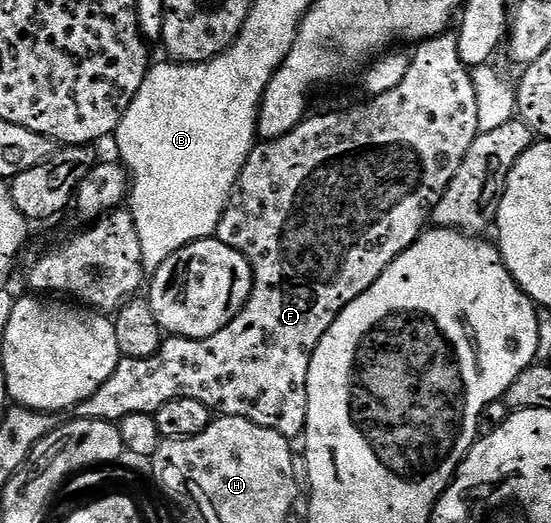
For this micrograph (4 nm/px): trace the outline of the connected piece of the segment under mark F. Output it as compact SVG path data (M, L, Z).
M445 32L439 34L437 38L428 38L427 41L419 43L420 50L408 63L406 76L402 76L402 84L398 88L392 88L390 92L384 92L369 97L369 102L364 102L361 106L352 106L349 110L340 110L337 114L316 114L305 117L304 121L299 122L286 136L278 136L267 140L257 141L253 146L242 172L232 189L232 195L228 198L228 206L224 209L224 215L220 217L220 223L214 235L222 244L230 244L242 256L249 260L260 258L258 262L258 281L252 287L252 294L248 297L248 303L244 305L244 310L226 328L214 332L214 336L205 338L178 338L168 336L160 343L160 350L154 352L154 356L145 358L125 358L121 357L118 368L90 396L85 402L79 402L74 407L74 414L77 418L89 418L90 420L106 420L107 422L119 423L126 416L135 414L155 415L162 404L170 400L179 398L189 398L198 400L206 404L209 410L217 415L226 418L245 418L262 428L270 428L278 432L289 440L299 439L304 433L306 424L306 412L308 411L308 377L310 376L310 360L318 348L318 344L329 334L334 324L334 320L340 317L340 313L348 309L351 302L355 302L358 296L366 292L386 272L388 265L394 261L406 248L410 248L416 239L424 233L429 225L432 209L442 200L450 180L454 180L454 172L462 164L466 152L470 152L470 144L481 134L478 120L478 99L475 95L474 80L472 70L464 66L458 50L459 36L456 32Z

